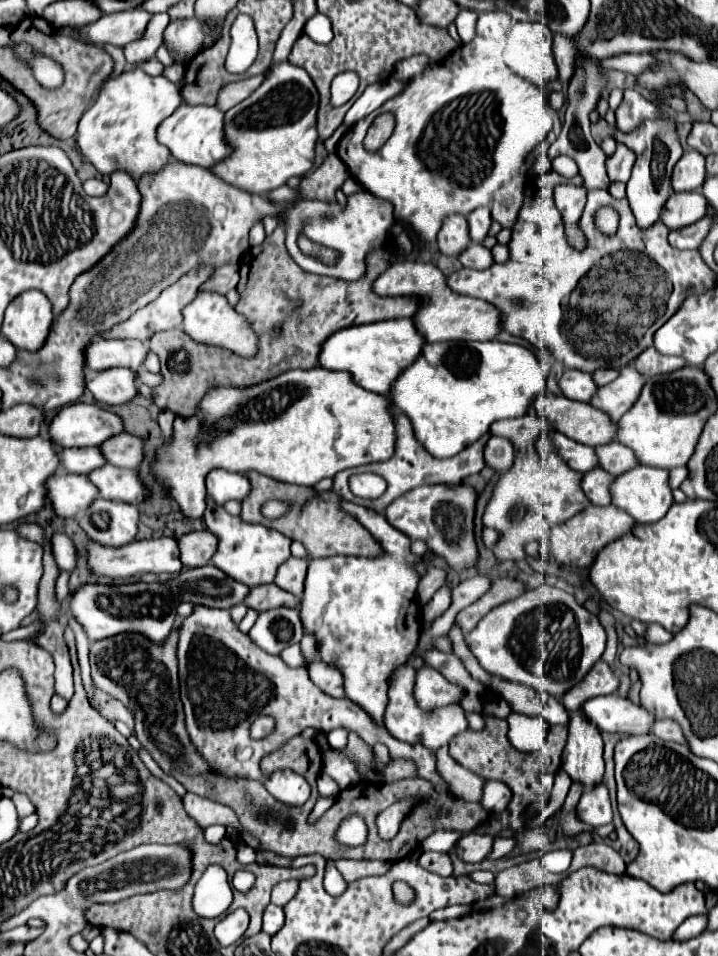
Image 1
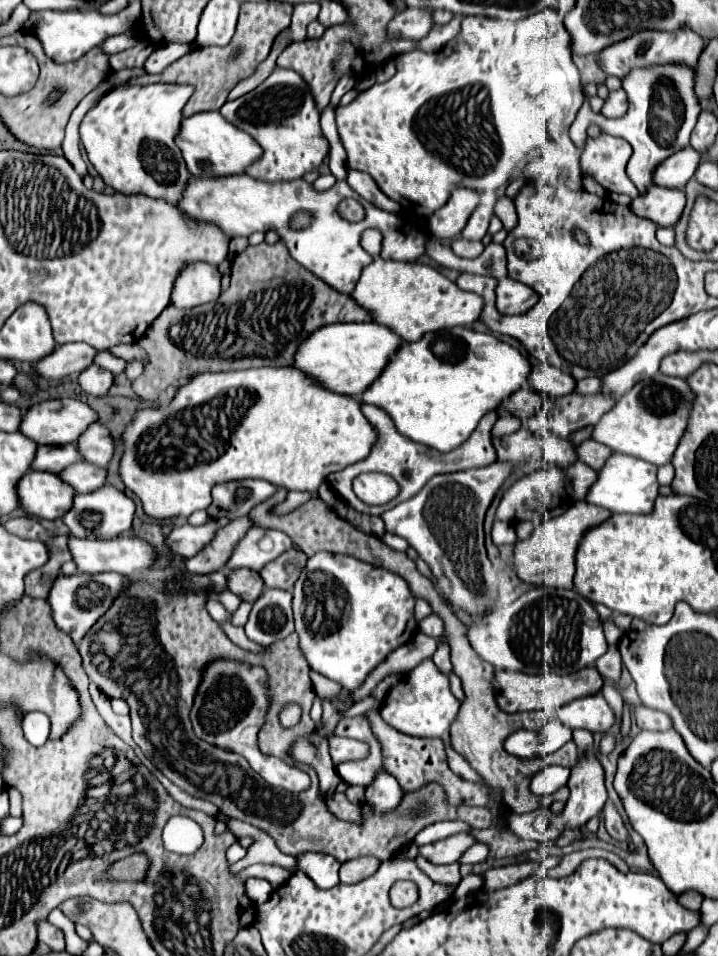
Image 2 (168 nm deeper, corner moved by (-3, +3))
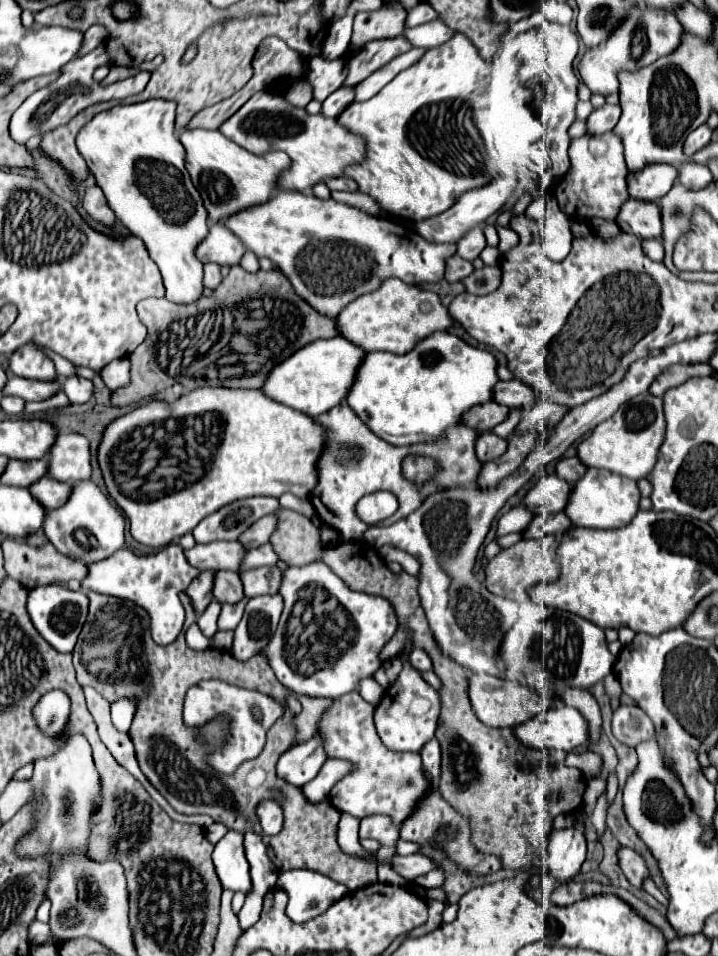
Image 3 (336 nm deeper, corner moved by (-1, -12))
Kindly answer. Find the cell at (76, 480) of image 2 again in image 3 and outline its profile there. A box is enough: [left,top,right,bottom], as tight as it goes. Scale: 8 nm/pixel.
[29,477,71,511]

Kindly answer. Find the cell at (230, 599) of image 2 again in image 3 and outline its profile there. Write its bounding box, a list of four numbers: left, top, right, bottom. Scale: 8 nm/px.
[197,601,221,637]

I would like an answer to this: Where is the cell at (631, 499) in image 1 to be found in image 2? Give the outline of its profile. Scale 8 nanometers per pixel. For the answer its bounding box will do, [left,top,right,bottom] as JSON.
[585,454,657,514]

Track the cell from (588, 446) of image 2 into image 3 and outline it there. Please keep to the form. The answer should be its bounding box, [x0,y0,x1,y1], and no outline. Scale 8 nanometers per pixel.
[557,457,587,483]

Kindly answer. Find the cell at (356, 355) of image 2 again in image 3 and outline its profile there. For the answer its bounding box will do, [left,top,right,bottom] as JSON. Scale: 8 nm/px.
[263,337,365,417]

